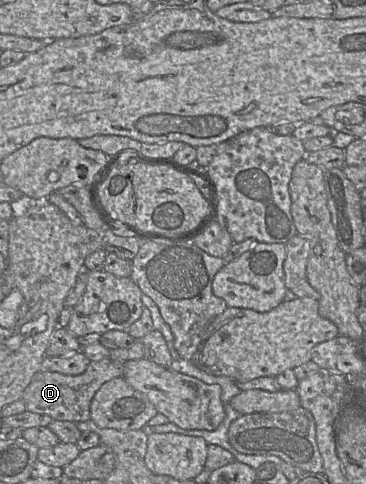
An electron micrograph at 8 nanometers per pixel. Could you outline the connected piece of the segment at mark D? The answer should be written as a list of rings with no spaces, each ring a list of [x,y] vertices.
[[[135,339],[130,347],[109,349],[106,357],[98,361],[90,361],[86,370],[79,375],[39,370],[25,388],[21,400],[26,410],[50,416],[53,420],[75,423],[90,420],[91,400],[101,385],[114,377],[122,376],[125,362],[143,357],[143,343],[141,339]]]

